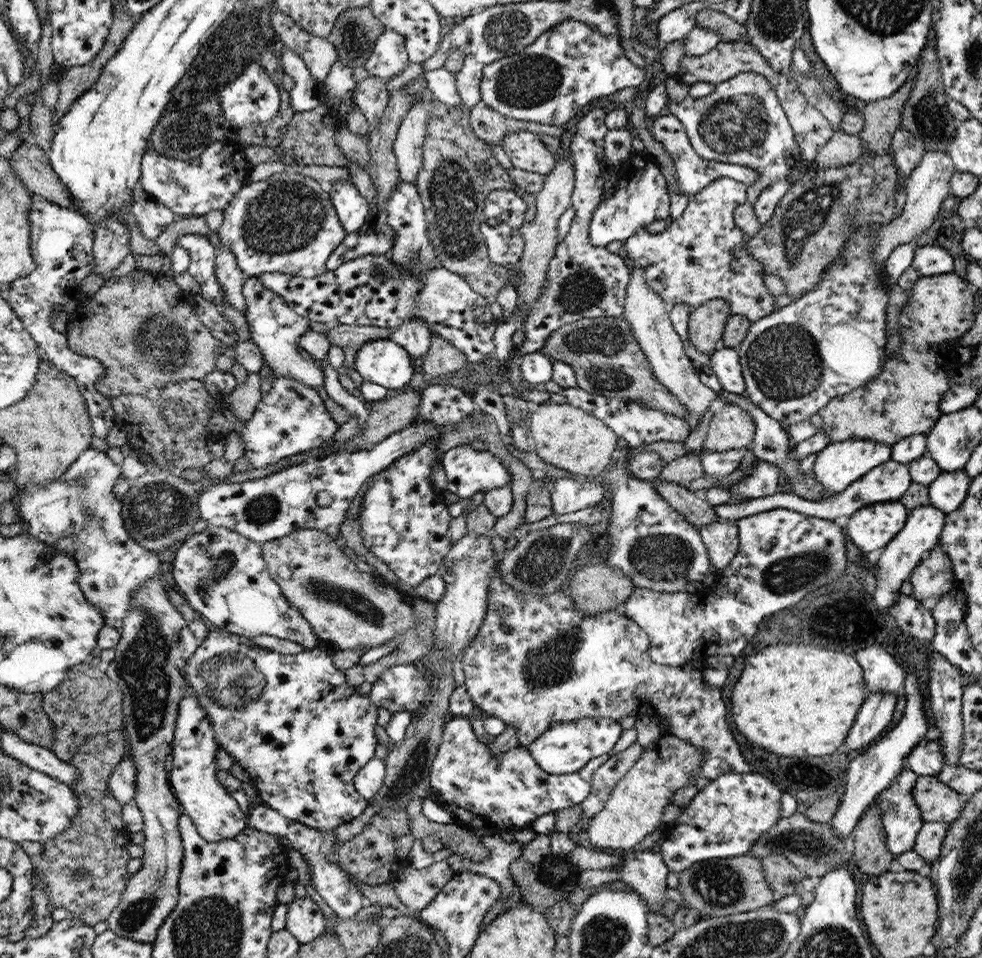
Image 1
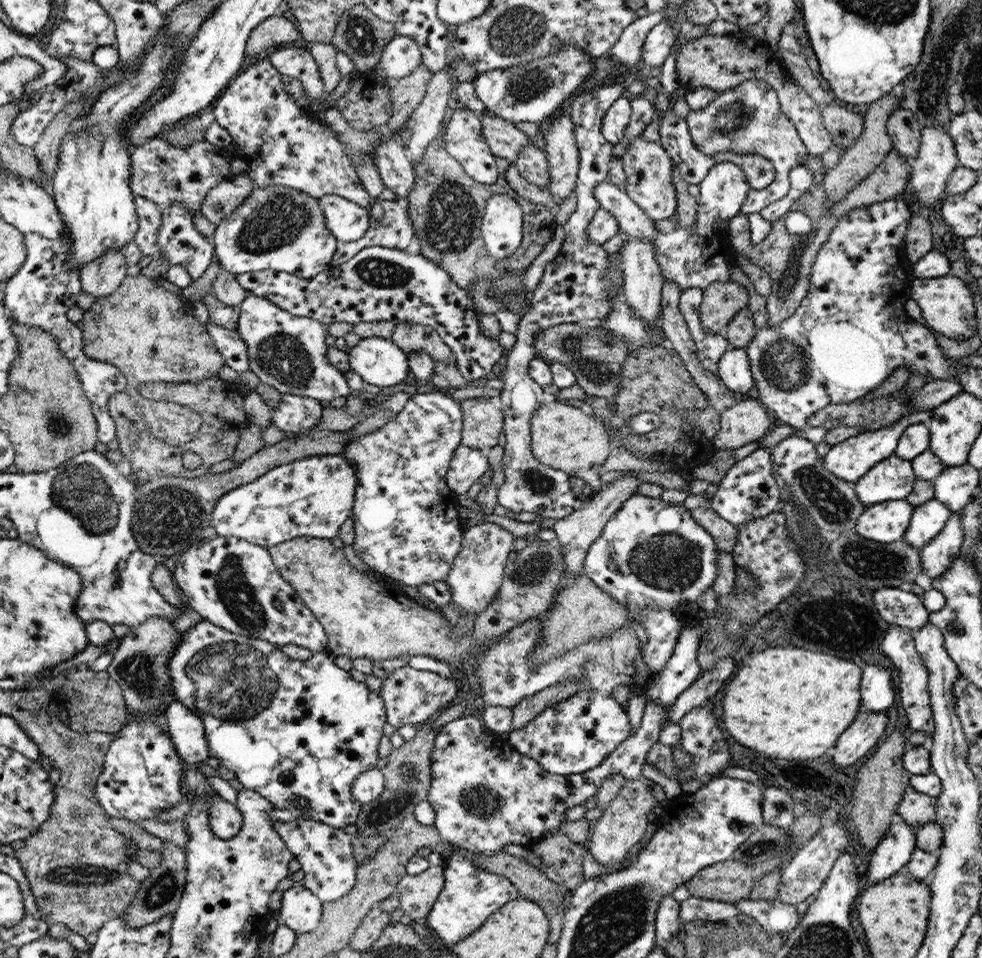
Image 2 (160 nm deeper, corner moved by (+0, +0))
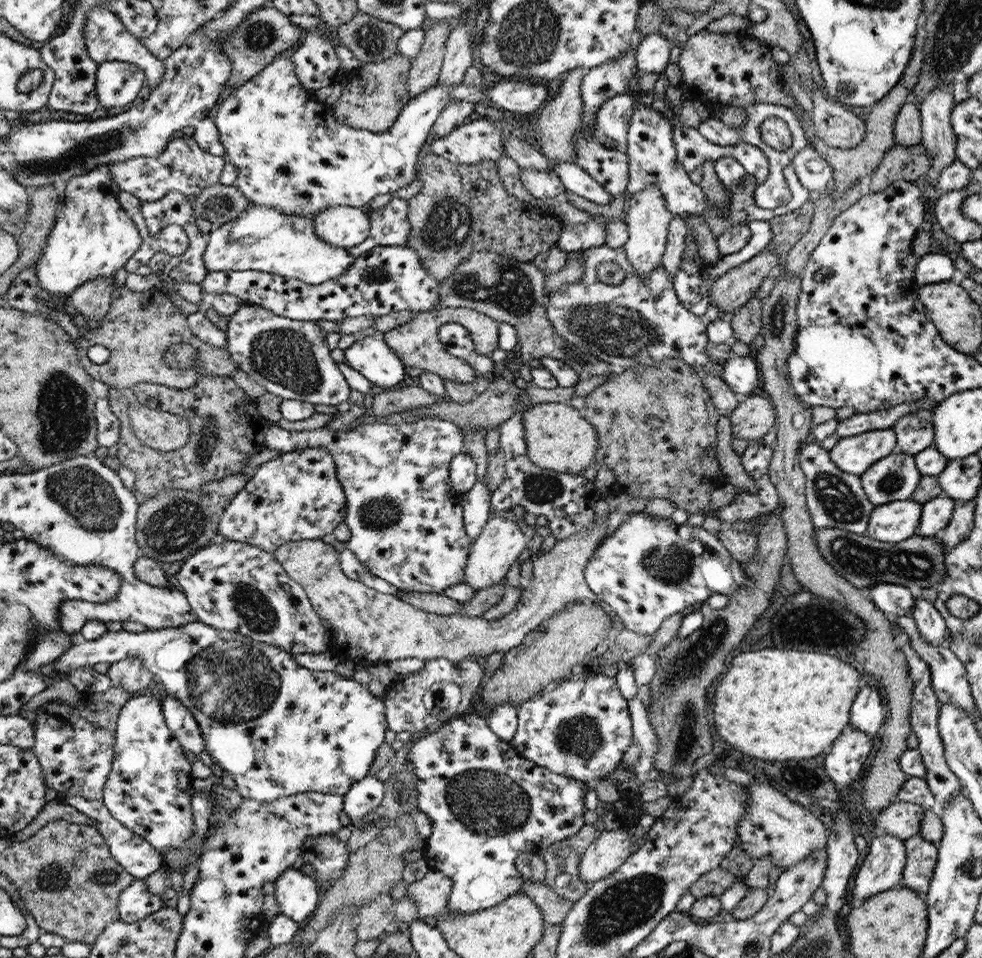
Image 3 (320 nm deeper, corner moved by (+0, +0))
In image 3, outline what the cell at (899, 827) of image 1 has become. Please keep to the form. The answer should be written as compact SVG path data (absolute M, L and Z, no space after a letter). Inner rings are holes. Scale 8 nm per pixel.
M878 835L872 839L869 853L864 858L852 888L852 898L864 901L879 892L896 887L902 878L902 870L906 864L905 842L890 835Z

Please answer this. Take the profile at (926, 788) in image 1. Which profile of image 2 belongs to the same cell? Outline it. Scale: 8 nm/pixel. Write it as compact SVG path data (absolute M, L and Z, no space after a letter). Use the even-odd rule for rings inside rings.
M908 788L896 810L896 815L917 830L936 821L936 800L938 798Z

